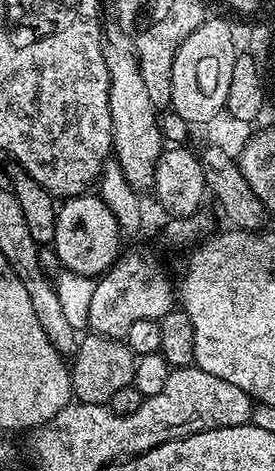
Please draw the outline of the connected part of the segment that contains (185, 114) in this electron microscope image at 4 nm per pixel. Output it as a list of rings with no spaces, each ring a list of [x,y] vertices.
[[[208,17],[190,36],[184,38],[172,64],[172,111],[190,126],[210,125],[225,110],[228,89],[231,86],[229,74],[235,66],[231,40],[223,18]]]

